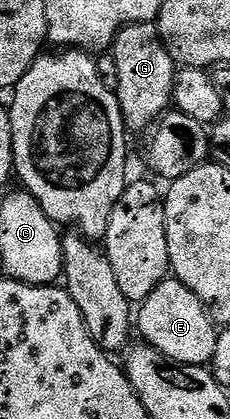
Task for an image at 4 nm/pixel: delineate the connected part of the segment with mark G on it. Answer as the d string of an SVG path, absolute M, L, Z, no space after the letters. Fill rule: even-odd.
M157 23L127 24L114 40L112 55L118 75L116 95L127 129L142 132L157 125L171 107L176 75L176 65L158 33Z

